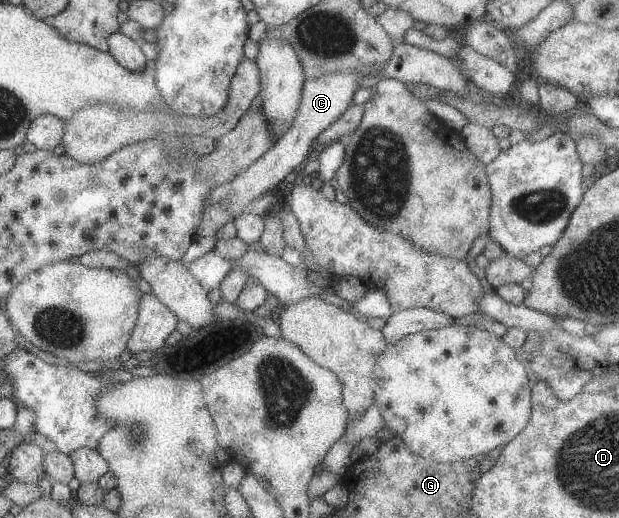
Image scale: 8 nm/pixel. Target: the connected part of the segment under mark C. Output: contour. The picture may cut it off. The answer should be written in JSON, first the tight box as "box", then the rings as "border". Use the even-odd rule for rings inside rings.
{"box":[221,74,361,217],"border":[[[331,74],[331,76],[321,76],[317,80],[303,80],[299,106],[295,110],[291,126],[262,156],[259,156],[244,172],[237,174],[229,182],[231,192],[225,200],[221,200],[221,207],[233,217],[239,214],[240,210],[245,208],[251,200],[283,185],[285,176],[300,169],[305,162],[306,154],[311,150],[319,132],[335,122],[352,104],[352,100],[358,100],[359,78],[361,74]]]}

